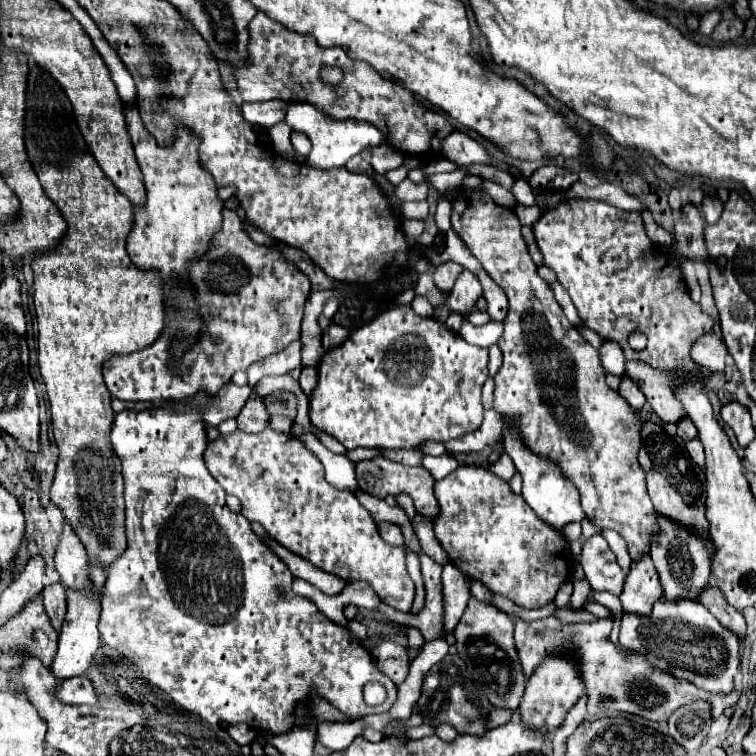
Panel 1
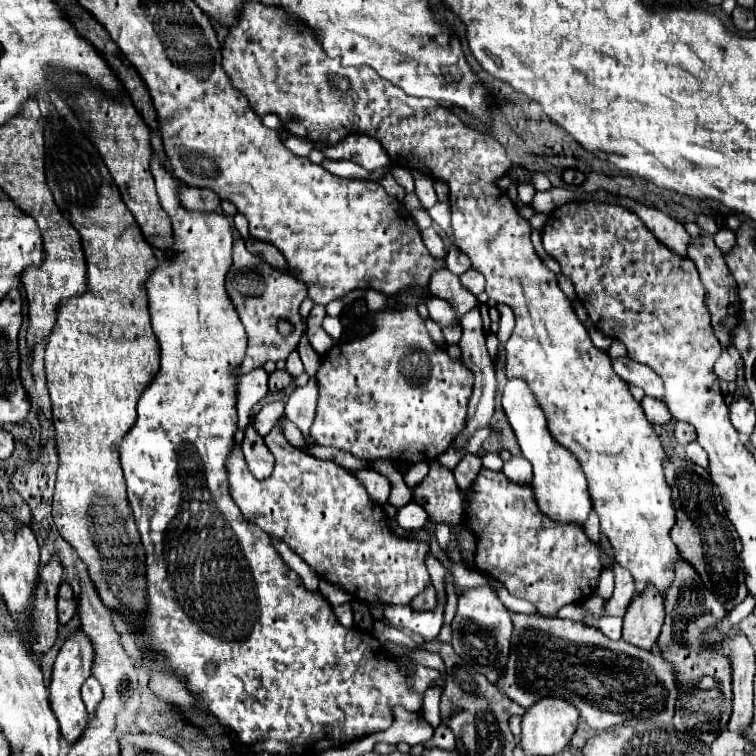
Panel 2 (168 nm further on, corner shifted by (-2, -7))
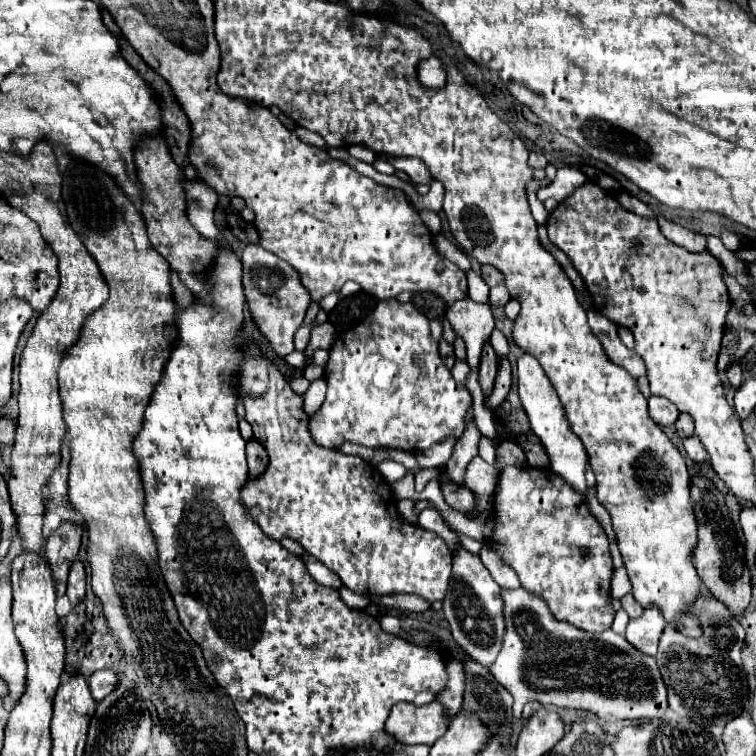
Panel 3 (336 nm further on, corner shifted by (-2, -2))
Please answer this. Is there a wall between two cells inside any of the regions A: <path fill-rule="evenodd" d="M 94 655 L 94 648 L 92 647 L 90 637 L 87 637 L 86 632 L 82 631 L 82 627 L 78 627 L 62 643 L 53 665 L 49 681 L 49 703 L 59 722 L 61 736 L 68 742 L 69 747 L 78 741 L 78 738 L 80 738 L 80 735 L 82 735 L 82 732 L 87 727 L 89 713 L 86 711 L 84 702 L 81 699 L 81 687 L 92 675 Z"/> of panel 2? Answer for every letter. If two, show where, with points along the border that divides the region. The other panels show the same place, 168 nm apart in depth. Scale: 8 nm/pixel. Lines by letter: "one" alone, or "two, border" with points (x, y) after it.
A: one

